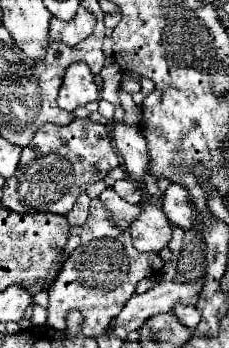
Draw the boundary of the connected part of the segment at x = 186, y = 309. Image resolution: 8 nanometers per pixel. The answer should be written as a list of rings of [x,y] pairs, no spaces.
[[[175,306],[173,314],[175,314],[177,320],[179,320],[183,326],[187,326],[187,328],[195,328],[197,322],[201,320],[201,314],[197,312],[195,306]]]

